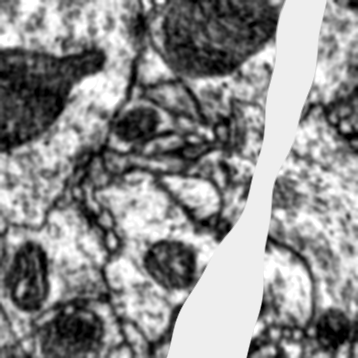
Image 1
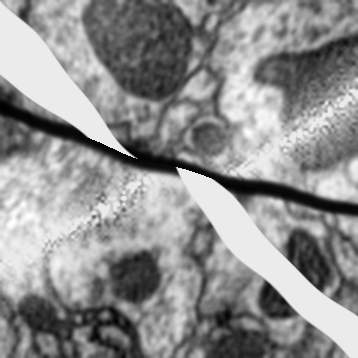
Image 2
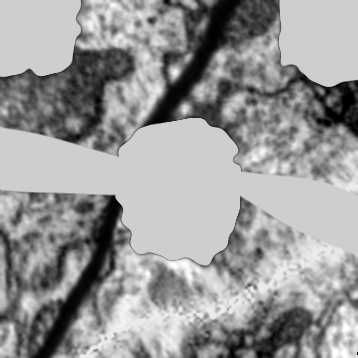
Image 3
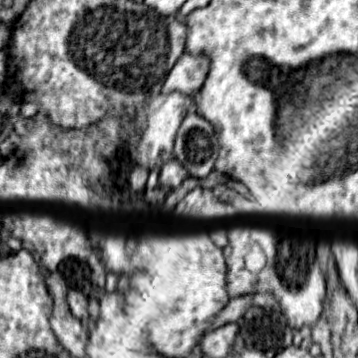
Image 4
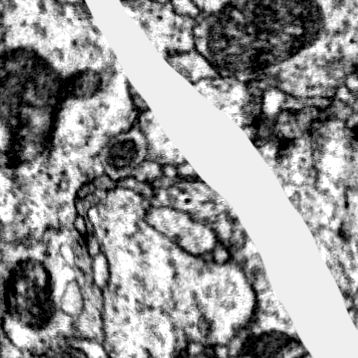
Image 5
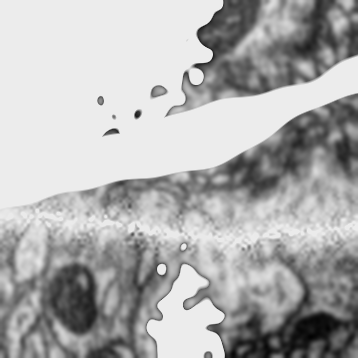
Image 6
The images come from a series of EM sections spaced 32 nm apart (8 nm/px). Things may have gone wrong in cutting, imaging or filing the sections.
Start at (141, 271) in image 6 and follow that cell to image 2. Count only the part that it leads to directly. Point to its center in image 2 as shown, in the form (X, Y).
(200, 246)

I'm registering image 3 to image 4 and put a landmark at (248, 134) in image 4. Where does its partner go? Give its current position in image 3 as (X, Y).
(121, 124)

